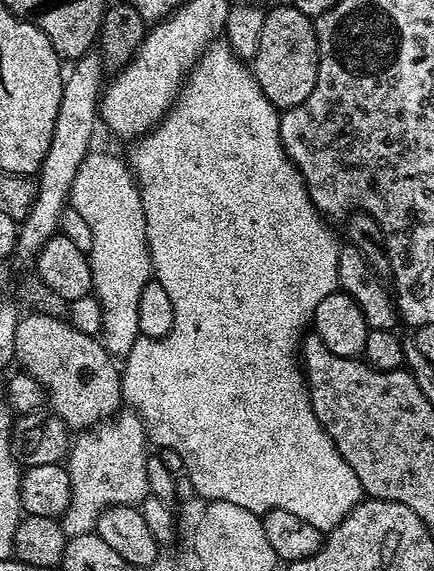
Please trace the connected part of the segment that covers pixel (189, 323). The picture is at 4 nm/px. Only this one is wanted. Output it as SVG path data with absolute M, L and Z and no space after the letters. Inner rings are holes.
M213 44L201 56L196 69L188 75L168 113L148 133L141 134L131 143L132 151L126 154L126 161L132 168L142 196L146 240L155 281L166 288L170 304L174 304L174 328L170 328L165 338L141 336L136 339L134 348L130 348L122 362L120 393L123 401L144 421L144 431L148 433L149 443L156 448L174 448L174 452L182 456L183 473L190 476L190 484L194 484L201 499L204 497L208 502L226 501L249 509L259 516L267 514L269 510L290 512L306 520L306 524L314 524L314 528L327 532L333 530L360 503L362 491L358 476L354 476L354 468L350 468L350 464L342 460L342 452L334 448L334 440L330 440L326 428L322 428L318 416L314 416L308 384L304 380L302 362L298 355L300 343L312 326L318 304L322 304L326 296L337 293L338 260L342 242L332 235L331 228L327 226L329 223L310 200L299 170L286 156L280 139L280 115L281 111L270 104L270 100L266 100L266 92L262 92L251 69L233 55L227 44Z

